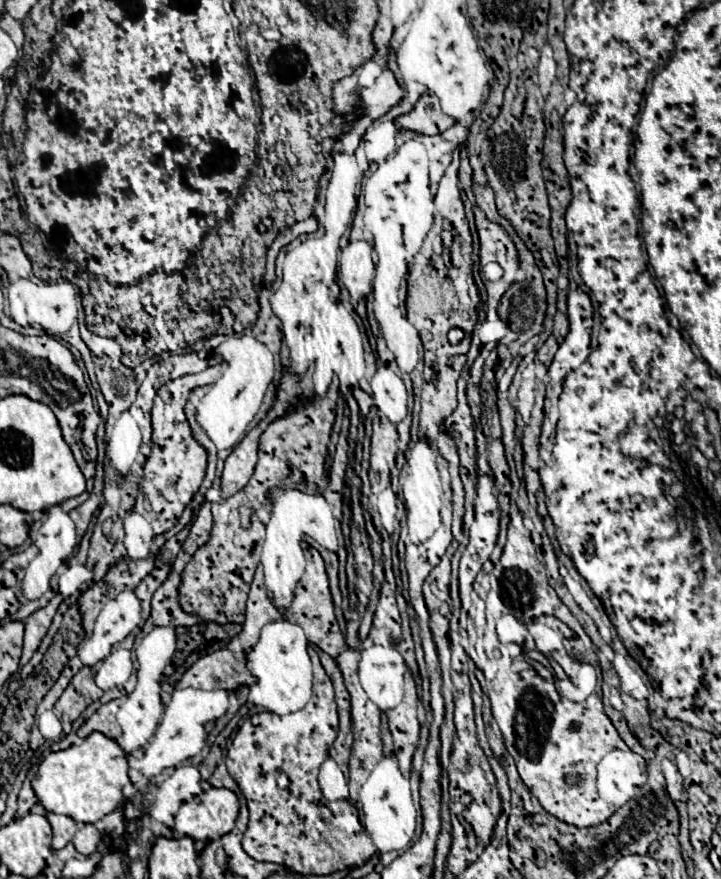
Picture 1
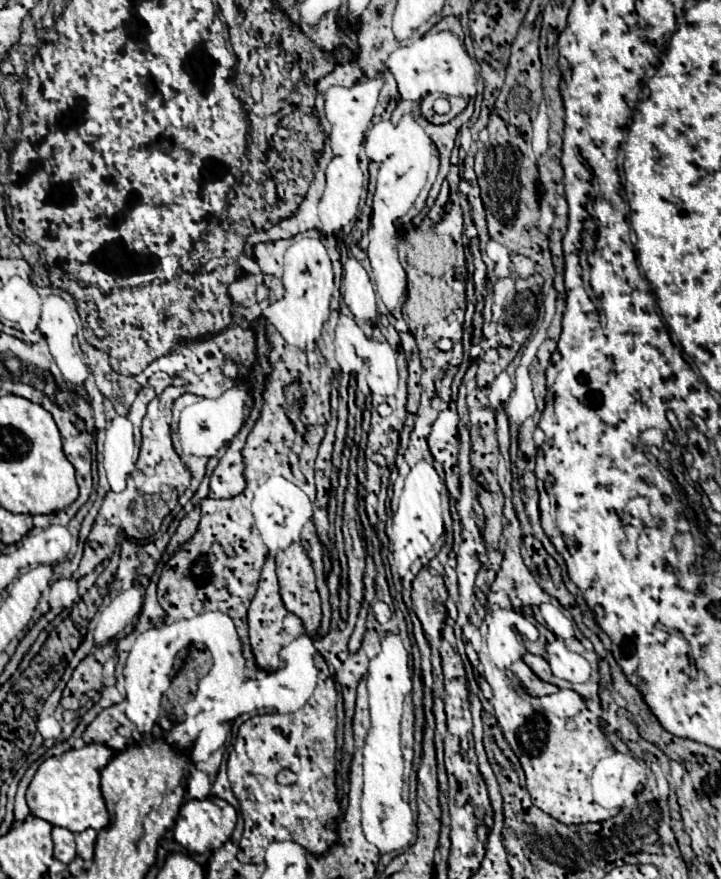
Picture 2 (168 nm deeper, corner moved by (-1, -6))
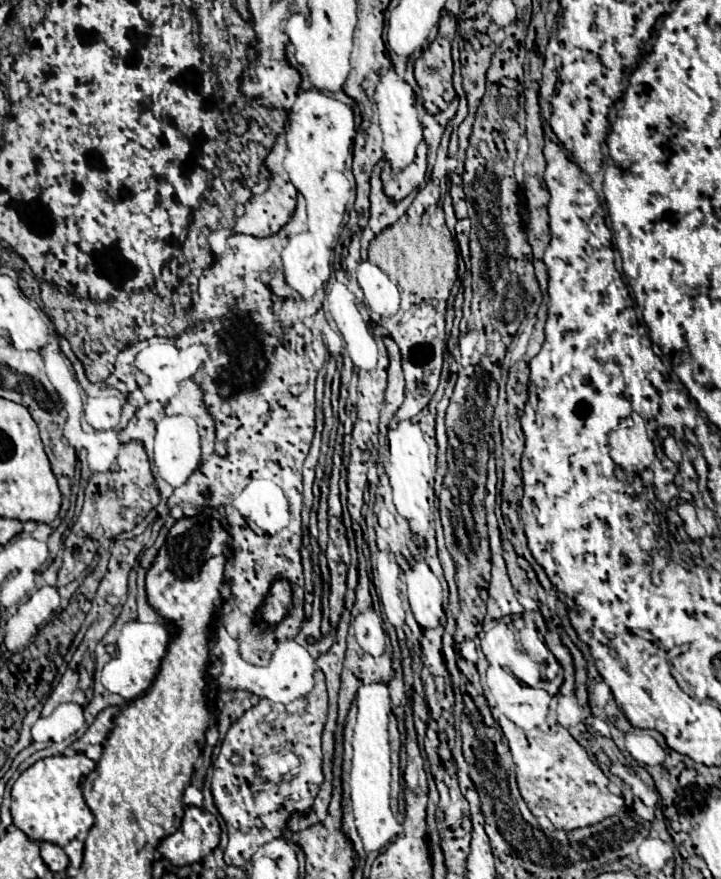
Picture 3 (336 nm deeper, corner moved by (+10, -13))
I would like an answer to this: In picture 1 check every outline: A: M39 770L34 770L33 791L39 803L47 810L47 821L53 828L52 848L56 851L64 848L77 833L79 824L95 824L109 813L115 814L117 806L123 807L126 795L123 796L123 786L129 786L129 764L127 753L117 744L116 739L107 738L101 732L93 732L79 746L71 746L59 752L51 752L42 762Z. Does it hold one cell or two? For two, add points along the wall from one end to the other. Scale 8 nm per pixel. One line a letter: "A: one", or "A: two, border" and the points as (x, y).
A: two, border (48, 812), (53, 811), (68, 815), (78, 824)

